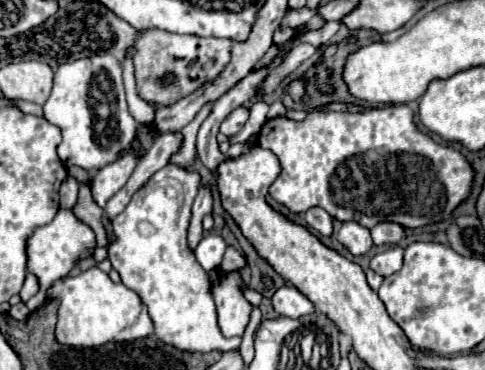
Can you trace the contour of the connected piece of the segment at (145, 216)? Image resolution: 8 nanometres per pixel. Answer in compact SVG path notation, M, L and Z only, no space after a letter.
M168 163L160 171L156 171L146 185L142 185L130 199L128 207L112 221L116 241L108 247L108 257L112 267L120 273L122 283L136 291L144 305L148 307L148 315L154 323L154 335L180 351L190 353L210 353L210 351L230 351L240 347L240 337L224 337L216 323L216 305L210 293L210 277L198 265L194 251L188 247L186 233L190 225L190 207L200 189L200 173L194 169L184 169L180 165Z

